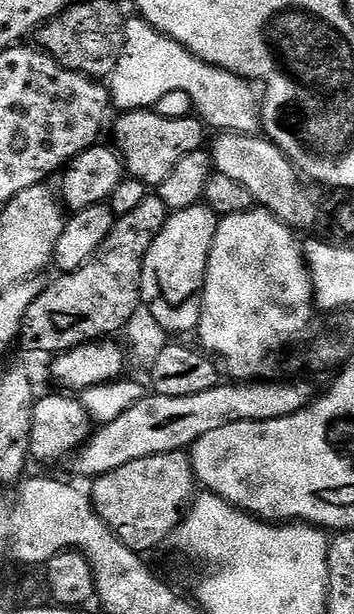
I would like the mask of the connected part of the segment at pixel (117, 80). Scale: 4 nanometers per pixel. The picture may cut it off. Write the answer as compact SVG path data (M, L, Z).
M141 17L127 18L122 28L122 52L116 61L116 69L108 76L108 90L110 92L110 102L119 112L141 111L143 109L154 109L160 97L167 96L171 92L188 93L193 103L193 110L197 118L201 119L207 128L221 133L231 131L237 135L253 135L260 127L260 103L247 80L238 75L233 75L231 71L225 71L219 67L213 67L211 63L196 56L186 47L181 47L175 39L169 39L167 35L162 35L154 30L152 25L148 25Z

